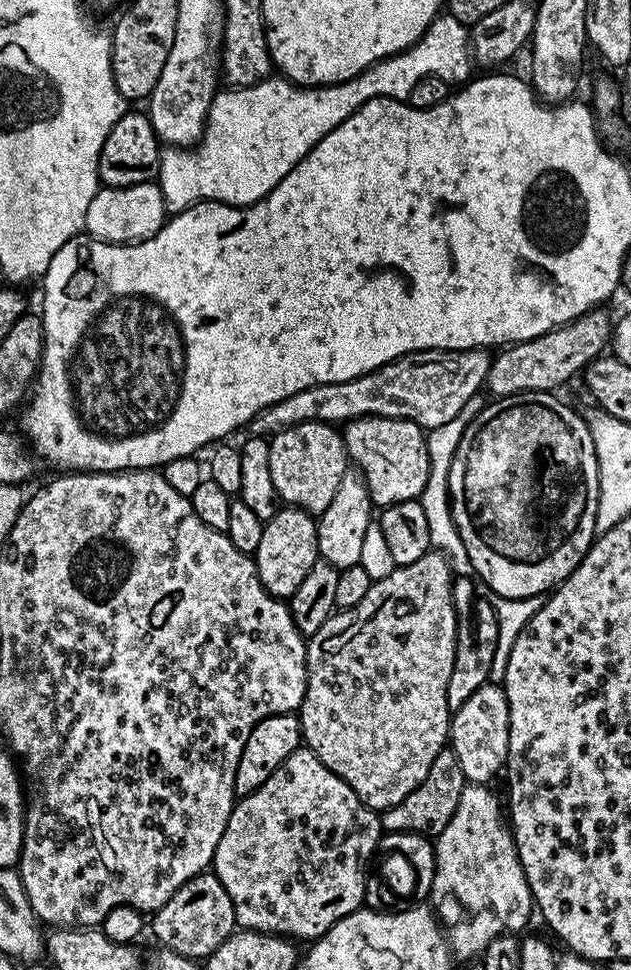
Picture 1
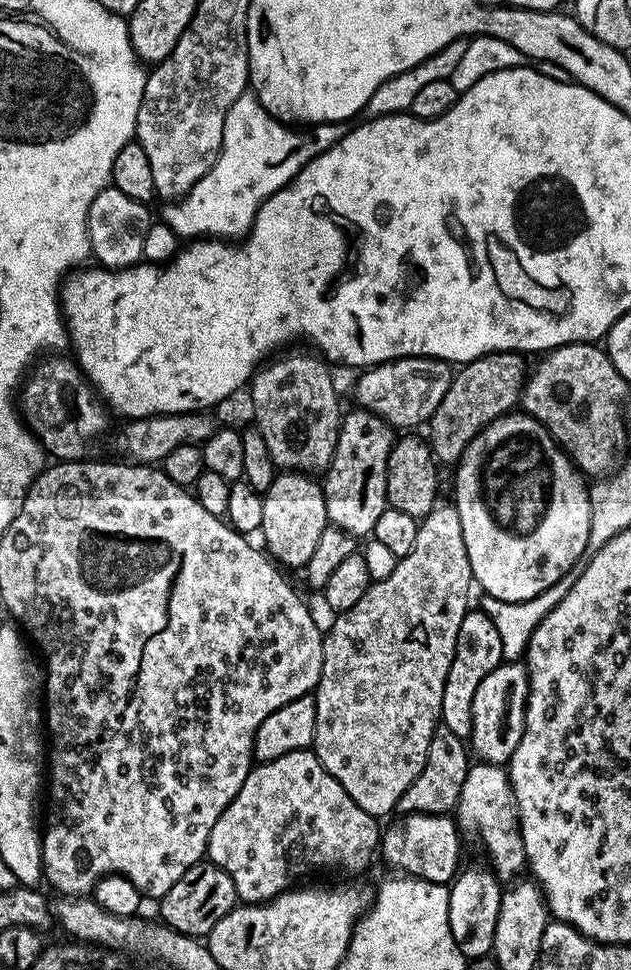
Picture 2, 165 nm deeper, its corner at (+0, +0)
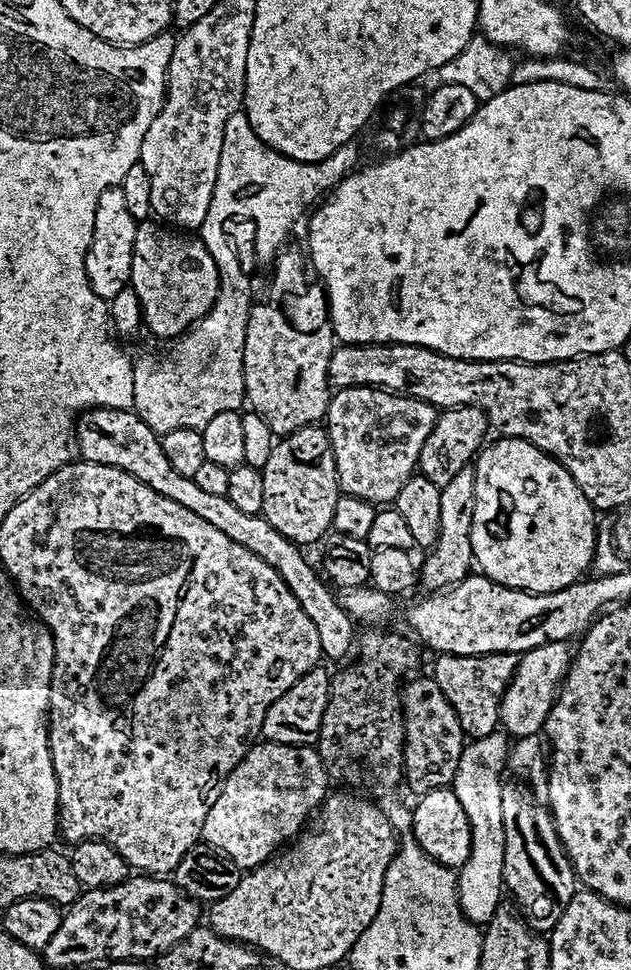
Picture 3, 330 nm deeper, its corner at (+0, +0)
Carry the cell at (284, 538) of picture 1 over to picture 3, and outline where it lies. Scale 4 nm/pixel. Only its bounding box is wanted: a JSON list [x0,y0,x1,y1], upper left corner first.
[262,426,340,546]

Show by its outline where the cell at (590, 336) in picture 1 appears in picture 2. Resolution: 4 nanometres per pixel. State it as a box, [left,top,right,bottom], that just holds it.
[426,352,526,465]

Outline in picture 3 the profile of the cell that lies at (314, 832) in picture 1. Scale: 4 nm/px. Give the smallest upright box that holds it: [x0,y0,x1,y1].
[203,742,330,870]

